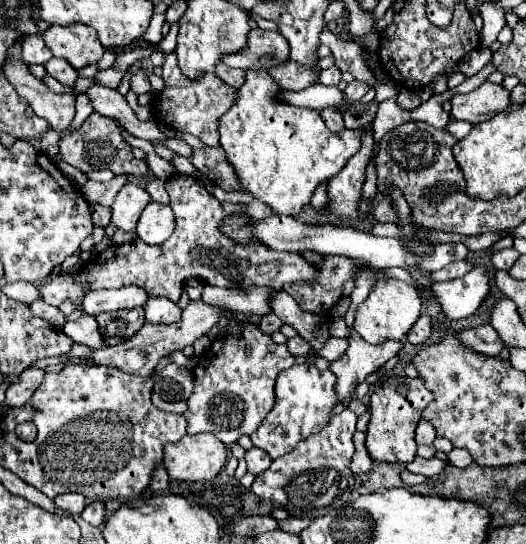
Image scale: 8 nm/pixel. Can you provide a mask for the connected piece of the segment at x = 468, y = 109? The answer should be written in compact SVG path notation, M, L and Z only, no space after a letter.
M486 80L476 90L468 94L456 94L452 98L452 118L476 124L476 118L490 120L510 106L510 90L506 90L502 84Z

